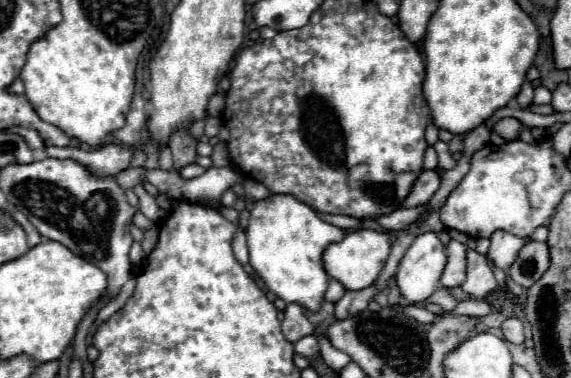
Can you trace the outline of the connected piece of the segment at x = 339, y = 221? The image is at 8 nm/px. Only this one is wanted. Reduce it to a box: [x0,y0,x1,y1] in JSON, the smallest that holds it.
[320,215,362,229]

